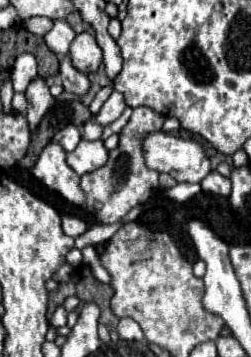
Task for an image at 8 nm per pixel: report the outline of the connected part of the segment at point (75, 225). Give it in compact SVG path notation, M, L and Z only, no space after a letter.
M68 214L62 216L62 228L72 238L78 238L80 234L86 232L86 224L80 218L74 218L74 216L68 216Z

